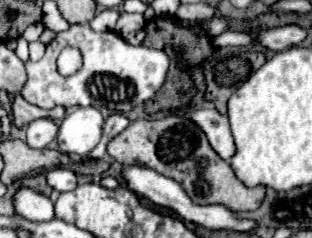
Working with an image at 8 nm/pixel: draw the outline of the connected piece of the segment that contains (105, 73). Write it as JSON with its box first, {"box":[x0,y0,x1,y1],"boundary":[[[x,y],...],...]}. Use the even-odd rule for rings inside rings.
{"box":[22,25,170,113],"boundary":[[[72,25],[68,31],[58,33],[54,41],[46,47],[46,55],[40,61],[28,61],[28,81],[22,89],[22,97],[42,109],[52,109],[56,105],[72,107],[72,105],[92,105],[96,109],[110,109],[118,113],[126,113],[136,105],[148,101],[164,83],[168,73],[170,59],[164,51],[130,45],[120,35],[106,31],[96,33],[88,25]],[[64,47],[74,47],[82,51],[84,63],[74,75],[60,75],[56,59]]]}

